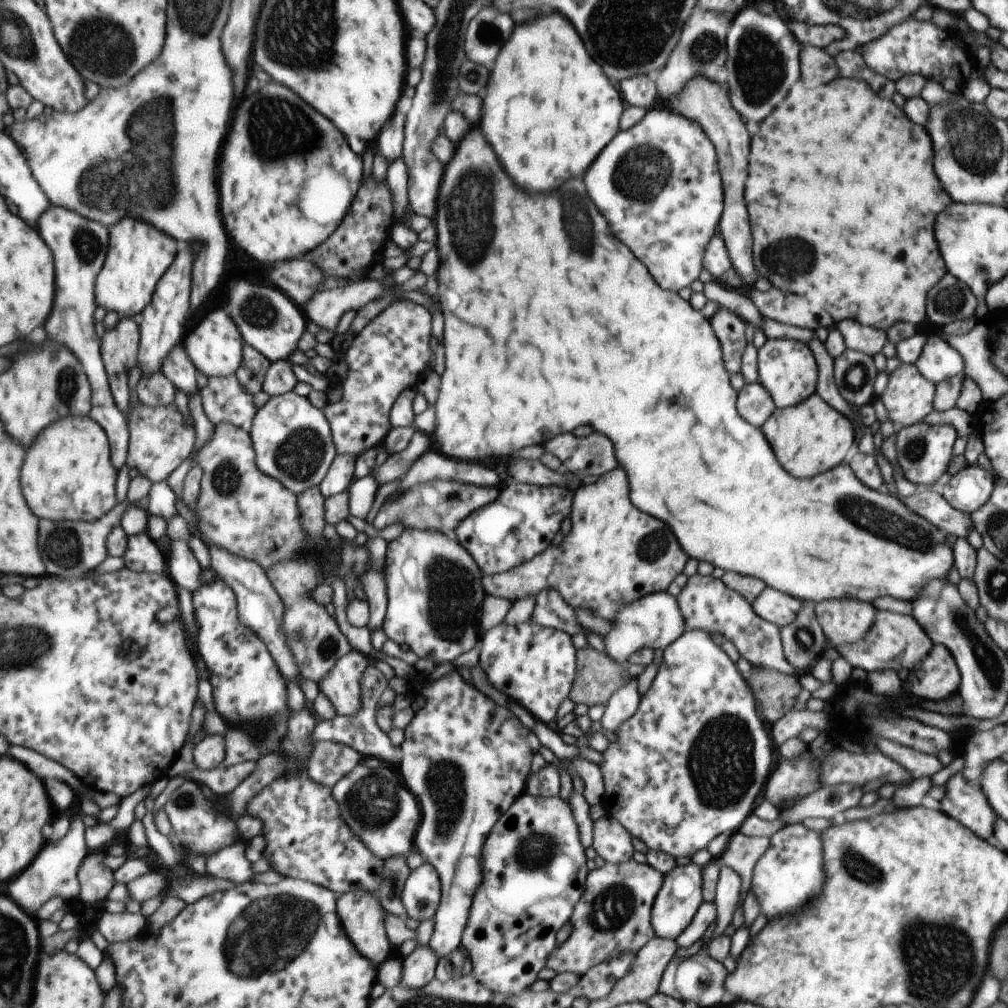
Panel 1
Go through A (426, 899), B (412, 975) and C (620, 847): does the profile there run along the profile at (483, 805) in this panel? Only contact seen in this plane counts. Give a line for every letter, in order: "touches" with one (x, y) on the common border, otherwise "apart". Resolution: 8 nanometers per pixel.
A: touches (439, 884)
B: touches (433, 950)
C: apart

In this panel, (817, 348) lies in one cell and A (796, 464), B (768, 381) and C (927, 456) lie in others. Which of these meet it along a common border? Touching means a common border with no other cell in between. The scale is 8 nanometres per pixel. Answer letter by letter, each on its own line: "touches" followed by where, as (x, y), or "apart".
A: touches (837, 410)
B: touches (816, 363)
C: apart

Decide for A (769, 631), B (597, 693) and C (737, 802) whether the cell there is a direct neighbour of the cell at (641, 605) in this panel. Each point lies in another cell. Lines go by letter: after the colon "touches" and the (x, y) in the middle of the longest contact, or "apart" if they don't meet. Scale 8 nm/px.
A: touches (680, 612)
B: touches (613, 659)
C: touches (673, 640)

